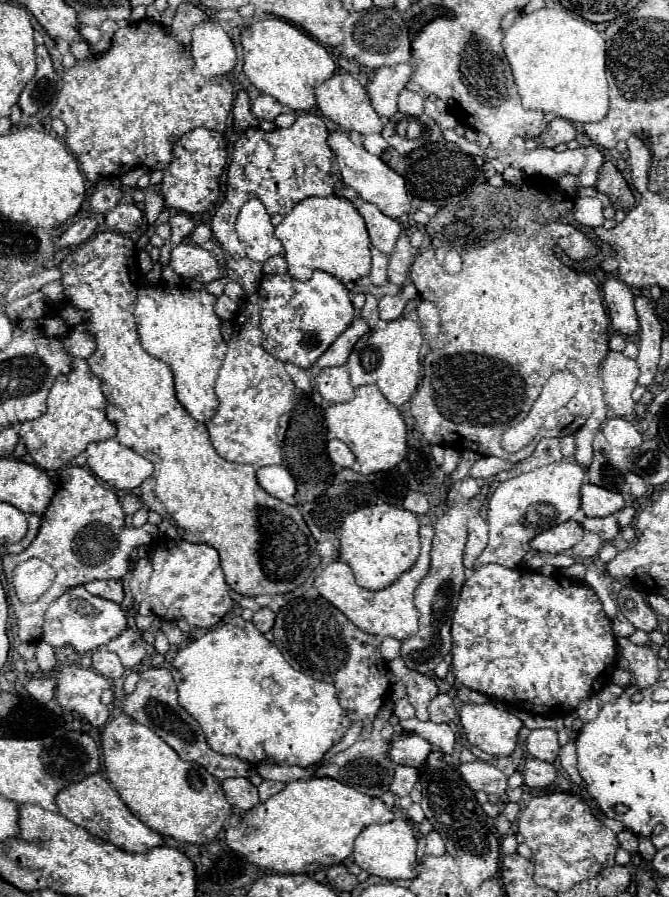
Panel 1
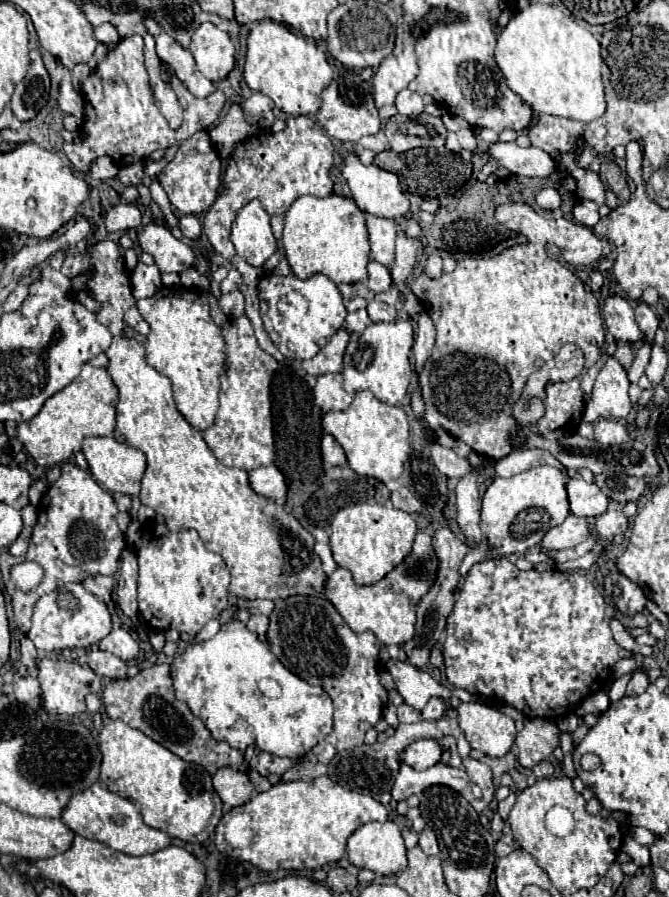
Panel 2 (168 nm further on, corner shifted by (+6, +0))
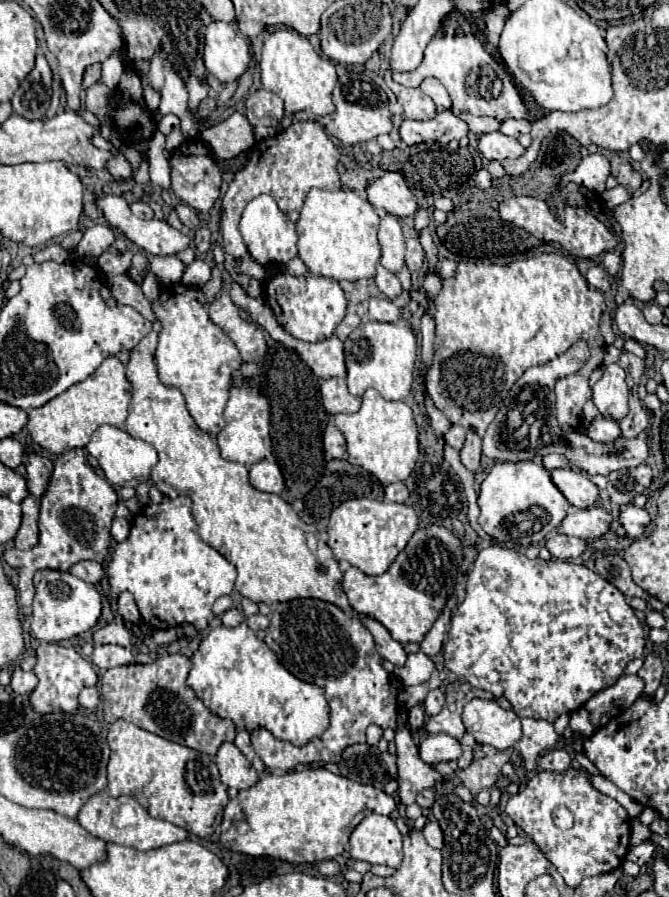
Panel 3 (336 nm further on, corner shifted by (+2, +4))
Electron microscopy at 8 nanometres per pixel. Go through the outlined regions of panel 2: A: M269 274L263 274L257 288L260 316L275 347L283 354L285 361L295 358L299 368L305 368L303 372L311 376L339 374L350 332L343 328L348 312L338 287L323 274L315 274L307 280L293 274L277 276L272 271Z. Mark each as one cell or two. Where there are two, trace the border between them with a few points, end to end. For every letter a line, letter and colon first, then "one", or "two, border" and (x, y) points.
A: two, border (342, 328), (311, 357), (303, 359), (298, 364)

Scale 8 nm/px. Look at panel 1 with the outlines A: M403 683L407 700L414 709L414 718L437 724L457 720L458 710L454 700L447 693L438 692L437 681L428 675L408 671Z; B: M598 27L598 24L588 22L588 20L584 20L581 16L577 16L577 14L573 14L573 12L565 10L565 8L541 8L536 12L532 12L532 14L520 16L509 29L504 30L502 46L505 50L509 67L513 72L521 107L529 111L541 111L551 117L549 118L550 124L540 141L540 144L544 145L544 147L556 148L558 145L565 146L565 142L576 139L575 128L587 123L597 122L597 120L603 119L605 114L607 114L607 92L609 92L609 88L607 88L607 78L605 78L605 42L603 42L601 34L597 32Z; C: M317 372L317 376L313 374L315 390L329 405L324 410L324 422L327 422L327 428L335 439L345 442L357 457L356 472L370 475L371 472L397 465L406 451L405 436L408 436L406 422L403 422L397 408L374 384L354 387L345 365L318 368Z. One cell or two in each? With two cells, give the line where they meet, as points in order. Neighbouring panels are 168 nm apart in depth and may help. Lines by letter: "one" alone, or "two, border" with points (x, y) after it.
A: two, border (438, 692), (428, 702), (426, 707), (429, 720)
B: two, border (551, 117), (562, 117), (577, 126)
C: two, border (356, 387), (352, 398), (327, 404)

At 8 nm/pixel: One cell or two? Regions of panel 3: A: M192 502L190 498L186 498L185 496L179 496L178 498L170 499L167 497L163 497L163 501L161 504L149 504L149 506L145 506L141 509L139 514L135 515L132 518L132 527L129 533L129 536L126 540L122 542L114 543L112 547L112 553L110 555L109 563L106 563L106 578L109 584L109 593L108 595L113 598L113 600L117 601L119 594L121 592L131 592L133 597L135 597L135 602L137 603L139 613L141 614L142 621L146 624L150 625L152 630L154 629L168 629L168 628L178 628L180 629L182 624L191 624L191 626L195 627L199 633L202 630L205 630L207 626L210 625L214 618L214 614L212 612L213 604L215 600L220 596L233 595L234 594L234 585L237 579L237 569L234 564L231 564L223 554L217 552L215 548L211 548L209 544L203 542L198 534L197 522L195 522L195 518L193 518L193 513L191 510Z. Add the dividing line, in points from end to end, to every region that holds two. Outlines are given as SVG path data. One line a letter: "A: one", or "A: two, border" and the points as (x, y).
A: one

